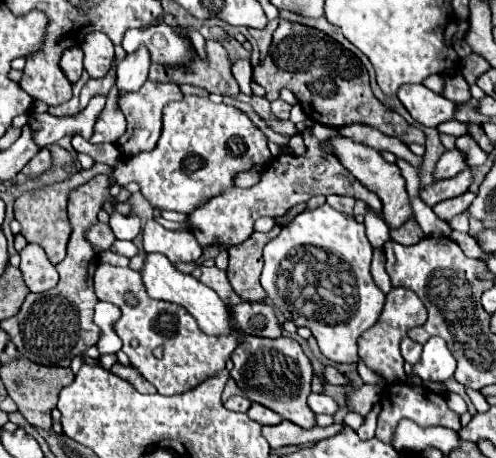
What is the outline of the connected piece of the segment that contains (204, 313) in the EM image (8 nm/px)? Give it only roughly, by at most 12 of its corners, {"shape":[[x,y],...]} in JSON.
{"shape":[[148,254],[152,298],[184,306],[204,334],[230,332],[226,304],[164,254]]}

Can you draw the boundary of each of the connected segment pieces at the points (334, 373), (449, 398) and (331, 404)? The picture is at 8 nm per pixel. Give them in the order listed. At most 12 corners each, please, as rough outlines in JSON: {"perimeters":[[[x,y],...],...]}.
{"perimeters":[[[332,366],[324,370],[328,384],[350,384],[344,374]],[[448,392],[448,407],[458,415],[467,411],[465,401],[458,394]],[[310,394],[314,414],[334,416],[338,404],[326,394]]]}

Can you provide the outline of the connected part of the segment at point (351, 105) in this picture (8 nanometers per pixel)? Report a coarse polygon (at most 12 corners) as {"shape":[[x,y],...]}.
{"shape":[[280,20],[254,82],[292,90],[304,114],[360,122],[404,144],[422,130],[372,94],[352,52]]}

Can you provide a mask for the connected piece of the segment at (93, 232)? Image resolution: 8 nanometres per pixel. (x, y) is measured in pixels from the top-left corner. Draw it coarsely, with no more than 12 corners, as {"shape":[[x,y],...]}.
{"shape":[[96,222],[86,240],[98,252],[110,250],[116,240],[108,224]]}

